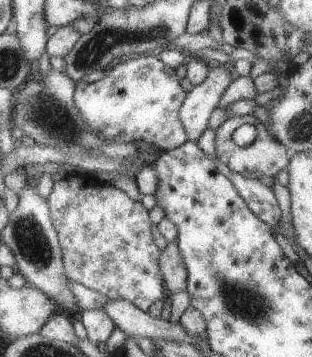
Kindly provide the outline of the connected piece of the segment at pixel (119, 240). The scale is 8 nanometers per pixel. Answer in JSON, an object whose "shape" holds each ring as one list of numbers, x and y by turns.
{"shape":[[67,174,54,182,47,201,62,249,65,275,69,281,82,283,89,289,105,294,109,299,131,302,144,312,157,300,164,300,168,296,159,263,161,250,153,237,149,210,140,200,132,200,131,196,96,176]]}

